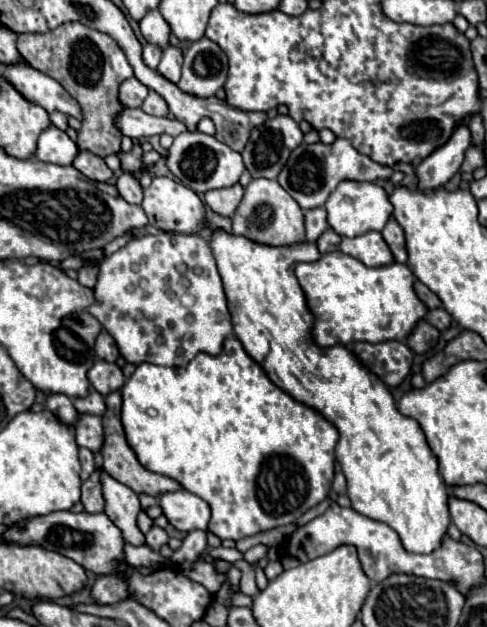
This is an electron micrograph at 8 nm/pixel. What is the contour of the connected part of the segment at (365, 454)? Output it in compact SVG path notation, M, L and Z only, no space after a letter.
M213 228L209 246L223 278L233 332L241 340L247 354L261 364L273 384L277 384L295 400L321 412L339 430L335 458L347 478L347 496L351 506L373 520L389 524L399 534L407 552L429 554L441 548L443 536L447 534L447 526L451 522L447 510L447 486L439 476L437 458L431 452L419 424L413 418L397 412L395 400L387 386L381 384L381 380L377 380L377 376L373 376L347 348L319 348L311 342L313 316L307 308L305 294L293 276L293 264L317 260L317 256L321 256L317 244L299 242L289 246L267 246L245 236L225 232L223 228Z

